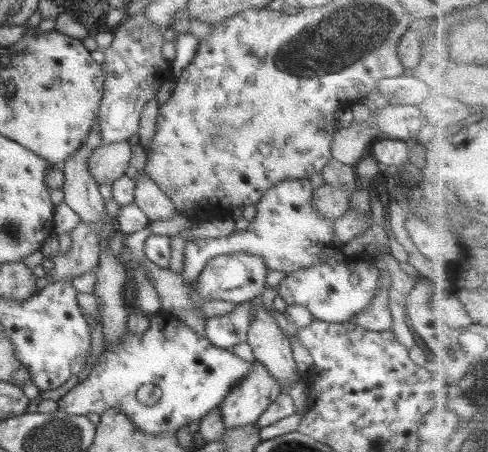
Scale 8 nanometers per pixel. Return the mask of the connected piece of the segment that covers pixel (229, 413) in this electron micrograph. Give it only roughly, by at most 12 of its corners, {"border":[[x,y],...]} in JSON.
{"border":[[260,363],[219,404],[228,427],[254,424],[281,394]]}

